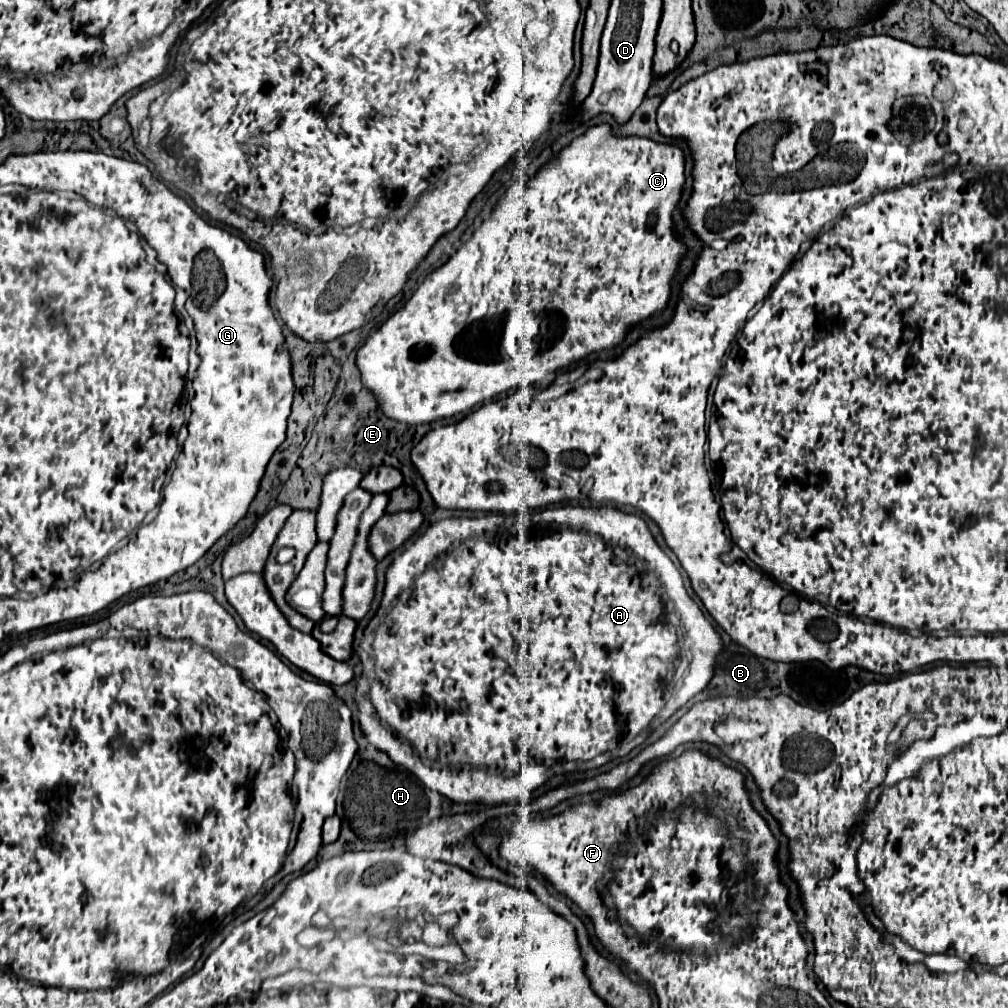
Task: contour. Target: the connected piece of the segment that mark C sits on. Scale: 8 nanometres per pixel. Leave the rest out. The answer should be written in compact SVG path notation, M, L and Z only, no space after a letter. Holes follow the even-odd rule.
M598 125L598 127L590 127L584 133L584 137L574 139L552 161L548 161L548 165L544 165L536 173L536 177L526 183L526 189L513 191L510 187L504 199L494 209L494 213L490 215L490 219L482 223L482 227L472 235L470 241L462 245L457 250L458 253L444 267L430 273L424 279L424 283L418 287L418 291L412 295L412 299L404 305L404 309L394 313L358 349L358 367L364 379L364 385L372 389L374 395L380 399L380 407L384 415L396 421L404 421L404 423L430 423L434 419L452 417L456 413L468 413L474 409L474 405L486 399L492 399L508 389L516 389L524 383L526 385L540 383L548 379L550 375L554 375L558 369L572 365L574 361L590 355L592 351L600 351L606 347L610 349L618 345L624 339L624 333L632 325L636 325L638 321L654 313L660 313L668 303L670 281L674 279L682 253L686 251L686 247L682 247L682 243L672 231L672 211L678 207L680 189L684 183L684 157L682 155L684 153L676 145L664 145L664 143L656 143L644 137L618 139L618 137L612 137L608 125ZM588 191L590 191L592 201L580 201L580 199L576 201L576 193L588 193ZM652 215L656 217L654 223L650 223Z

